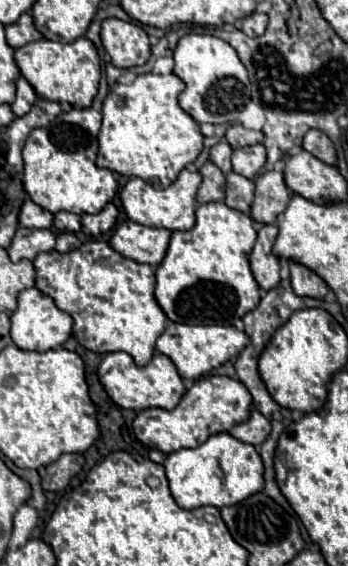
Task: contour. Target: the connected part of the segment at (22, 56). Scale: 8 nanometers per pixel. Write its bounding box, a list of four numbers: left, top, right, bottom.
[16,37,100,107]

